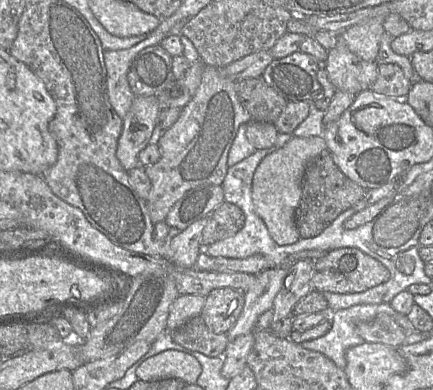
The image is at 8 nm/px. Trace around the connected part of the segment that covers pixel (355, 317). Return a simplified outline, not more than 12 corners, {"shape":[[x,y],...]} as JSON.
{"shape":[[391,303],[360,304],[329,313],[329,332],[300,345],[341,369],[346,352],[365,342],[358,324],[385,313],[406,333],[417,331]]}

